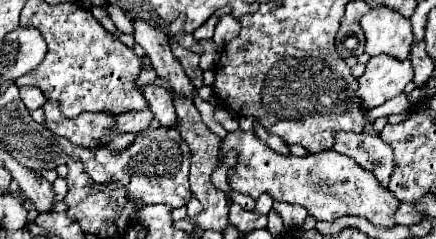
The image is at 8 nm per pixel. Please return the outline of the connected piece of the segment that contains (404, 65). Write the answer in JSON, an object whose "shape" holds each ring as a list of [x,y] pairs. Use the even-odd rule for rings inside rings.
{"shape":[[[387,54],[373,56],[367,62],[365,74],[359,78],[357,96],[367,110],[381,106],[385,100],[403,94],[405,86],[413,80],[411,60],[399,60]]]}

